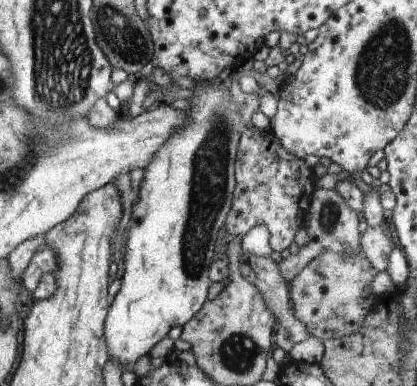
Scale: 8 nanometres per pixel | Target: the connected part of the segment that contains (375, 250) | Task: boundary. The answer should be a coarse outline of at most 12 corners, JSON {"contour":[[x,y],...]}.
{"contour":[[369,226],[362,253],[378,272],[387,271],[394,243],[387,226]]}

